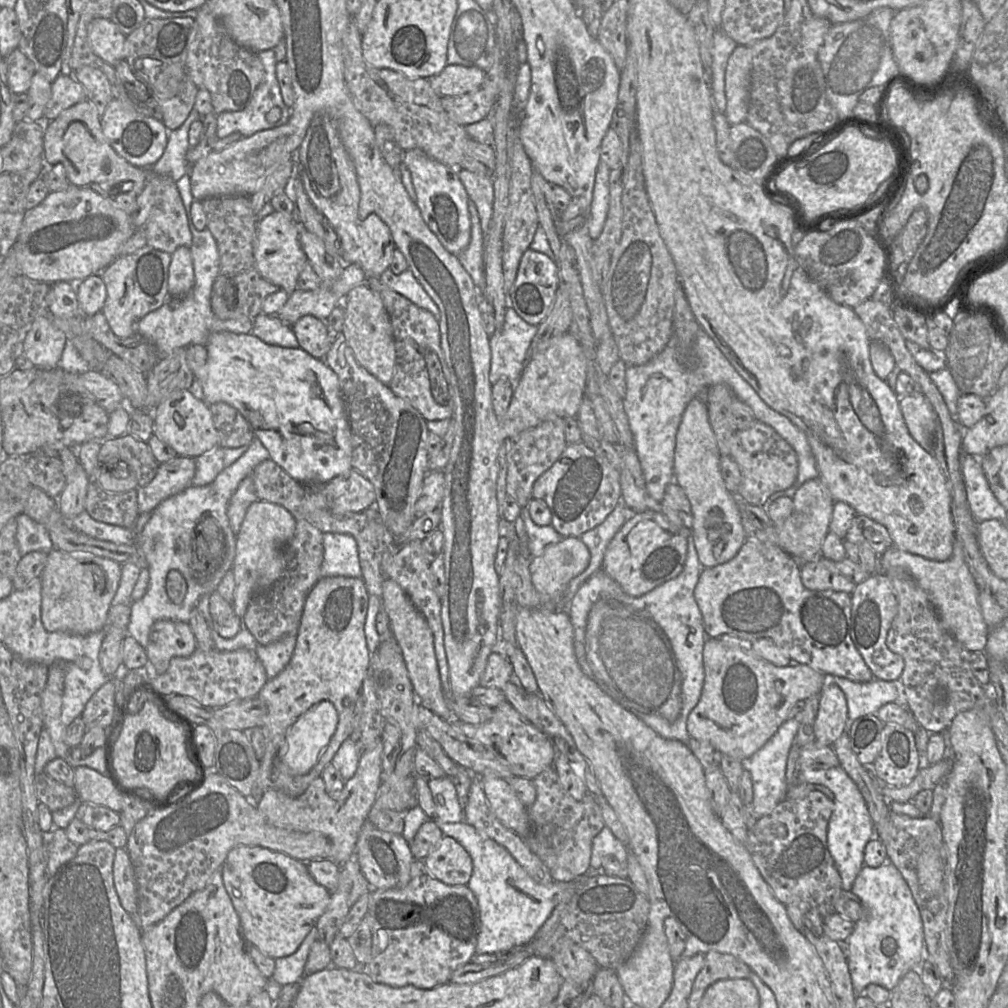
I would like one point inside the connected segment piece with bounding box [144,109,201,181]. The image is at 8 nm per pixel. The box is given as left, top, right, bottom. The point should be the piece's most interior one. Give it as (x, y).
(173, 163)

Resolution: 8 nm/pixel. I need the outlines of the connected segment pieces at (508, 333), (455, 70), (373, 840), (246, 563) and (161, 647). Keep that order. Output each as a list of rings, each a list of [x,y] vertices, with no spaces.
[[[507,308],[503,326],[490,336],[491,366],[489,379],[493,385],[501,377],[507,377],[515,387],[529,359],[529,349],[537,333],[537,326],[525,322],[512,308]]]
[[[448,64],[440,73],[429,79],[433,90],[441,97],[459,96],[483,86],[484,71],[475,66]]]
[[[367,820],[359,833],[355,855],[365,879],[373,890],[388,890],[405,887],[410,880],[414,857],[409,844],[401,834],[384,832]]]
[[[257,500],[248,508],[241,528],[236,535],[236,555],[232,565],[235,579],[234,614],[241,619],[257,590],[269,589],[282,576],[286,567],[283,548],[292,538],[296,518],[284,507]]]
[[[161,619],[149,632],[145,648],[148,663],[144,679],[154,679],[163,674],[174,657],[188,657],[197,648],[196,638],[188,622]]]

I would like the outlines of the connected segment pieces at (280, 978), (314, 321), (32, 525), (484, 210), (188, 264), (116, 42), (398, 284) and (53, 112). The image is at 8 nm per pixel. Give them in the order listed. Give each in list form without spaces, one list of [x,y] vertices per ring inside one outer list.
[[[314,927],[295,953],[288,957],[275,959],[275,969],[270,979],[275,980],[281,987],[300,983],[302,978],[304,978],[304,967],[310,947],[317,938],[317,929]]]
[[[312,315],[301,317],[291,329],[297,337],[299,348],[315,358],[323,359],[331,349],[335,334],[330,334],[324,321]]]
[[[20,514],[16,518],[16,540],[21,556],[33,551],[50,553],[54,547],[47,529],[30,516]]]
[[[465,169],[458,170],[457,175],[461,182],[463,183],[467,194],[470,198],[470,200],[475,204],[478,217],[479,217],[479,223],[481,226],[481,223],[483,222],[490,222],[490,219],[493,214],[493,203],[494,203],[494,179],[490,177],[486,177]]]
[[[180,247],[171,255],[168,269],[169,299],[182,299],[190,294],[194,281],[194,267],[190,248]]]
[[[94,19],[87,27],[87,38],[95,55],[114,66],[124,60],[126,35],[107,19]]]
[[[387,269],[377,279],[389,289],[403,295],[420,308],[430,311],[435,317],[439,317],[438,307],[410,270],[394,274]]]
[[[60,74],[51,83],[51,97],[44,111],[44,123],[56,119],[64,110],[84,100],[84,87],[74,77]]]

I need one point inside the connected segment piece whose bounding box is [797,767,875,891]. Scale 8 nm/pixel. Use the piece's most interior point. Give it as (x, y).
(850, 828)

